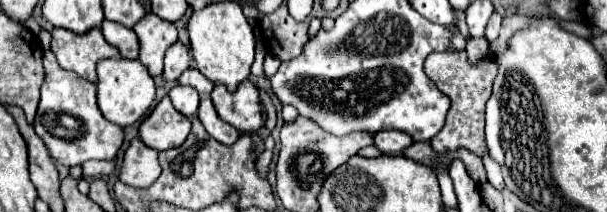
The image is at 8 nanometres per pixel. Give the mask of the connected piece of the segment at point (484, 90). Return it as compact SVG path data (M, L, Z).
M449 51L431 53L425 61L425 73L439 87L439 91L443 91L451 99L451 109L447 113L447 121L445 121L443 129L437 133L437 137L433 137L431 145L439 151L453 151L459 147L467 147L475 155L483 157L487 153L485 135L483 135L485 103L491 97L493 77L497 75L495 59L491 59L491 61L483 59L479 63L479 67L471 67L467 63L465 51L461 51L461 53L449 53Z

